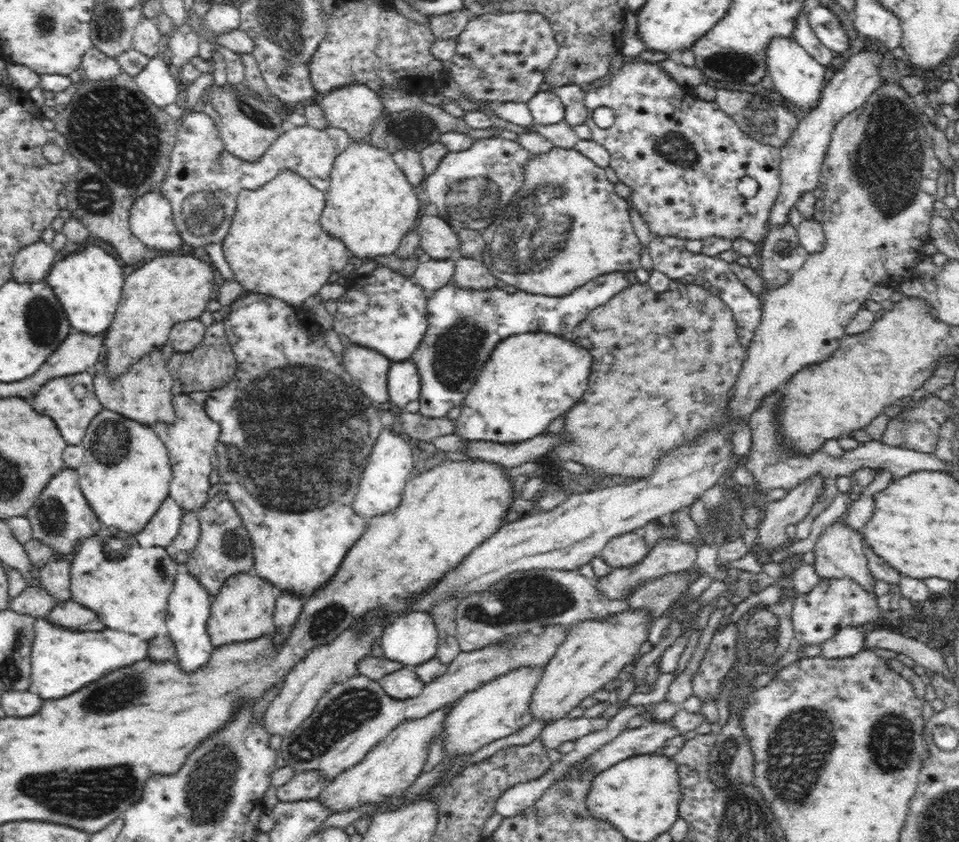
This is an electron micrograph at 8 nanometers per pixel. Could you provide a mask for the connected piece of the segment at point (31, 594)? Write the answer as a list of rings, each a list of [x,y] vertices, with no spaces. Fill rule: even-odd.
[[[27,586],[18,596],[10,598],[8,608],[34,618],[49,617],[48,612],[58,604],[58,599],[42,586]]]

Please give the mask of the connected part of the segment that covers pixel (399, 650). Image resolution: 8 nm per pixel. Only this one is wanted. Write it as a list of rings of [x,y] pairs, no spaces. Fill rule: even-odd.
[[[412,611],[401,614],[383,630],[383,656],[405,666],[418,666],[438,656],[438,632],[432,615]]]

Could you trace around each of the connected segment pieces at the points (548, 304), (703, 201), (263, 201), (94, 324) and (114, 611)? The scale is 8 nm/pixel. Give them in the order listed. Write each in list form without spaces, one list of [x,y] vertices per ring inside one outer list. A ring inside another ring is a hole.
[[[612,272],[590,279],[584,286],[576,288],[575,292],[565,296],[545,296],[531,294],[519,290],[515,294],[508,294],[500,288],[492,289],[468,289],[461,288],[454,281],[449,282],[444,288],[428,295],[428,328],[418,350],[412,354],[411,362],[416,365],[421,380],[421,391],[418,401],[419,413],[430,418],[446,417],[447,412],[455,406],[461,406],[468,391],[476,382],[484,364],[496,344],[500,340],[514,336],[514,334],[526,334],[526,332],[542,332],[546,335],[568,336],[573,328],[582,322],[592,310],[608,303],[623,291],[631,287],[628,278],[622,272]]]
[[[633,57],[632,60],[626,60],[621,68],[613,71],[613,77],[609,80],[608,84],[590,89],[585,96],[585,105],[590,114],[585,124],[586,126],[589,126],[589,129],[591,130],[591,139],[604,146],[604,148],[610,153],[609,165],[614,171],[616,171],[616,174],[619,176],[619,181],[624,182],[626,186],[630,186],[631,194],[628,198],[629,204],[633,208],[636,208],[642,215],[642,218],[644,218],[650,229],[652,237],[675,237],[684,240],[704,240],[704,238],[710,238],[710,236],[718,236],[730,241],[736,240],[736,238],[744,238],[745,240],[750,240],[750,242],[758,248],[763,245],[761,244],[762,238],[767,237],[770,230],[766,225],[768,224],[768,219],[775,200],[780,194],[780,148],[772,148],[772,146],[768,144],[760,144],[760,141],[752,140],[752,137],[737,124],[733,117],[728,116],[723,109],[719,107],[718,103],[697,99],[692,90],[680,85],[670,73],[665,69],[660,68],[658,63],[649,63],[648,61],[642,61],[642,59],[636,59],[636,57]],[[602,106],[610,108],[615,116],[614,123],[609,128],[605,129],[598,127],[591,116],[596,108],[602,108]],[[744,176],[754,178],[759,184],[759,189],[754,197],[746,198],[738,193],[738,188],[736,186],[740,178],[744,178]]]
[[[281,169],[280,172],[276,173],[275,177],[272,177],[272,180],[263,184],[260,188],[257,188],[256,190],[244,189],[243,191],[240,191],[236,202],[237,206],[234,210],[232,225],[230,230],[228,230],[228,235],[223,239],[222,251],[224,251],[224,257],[230,265],[230,269],[234,272],[234,280],[238,281],[246,291],[272,296],[273,298],[286,302],[290,306],[300,308],[304,303],[311,301],[314,295],[319,294],[322,286],[325,286],[325,284],[328,283],[328,277],[332,272],[339,272],[340,274],[344,273],[354,264],[351,261],[351,255],[348,254],[344,242],[336,240],[336,237],[331,237],[331,234],[328,234],[321,225],[321,214],[326,202],[325,192],[323,189],[317,189],[315,185],[310,184],[306,178],[300,176],[295,170]]]
[[[88,244],[82,252],[70,254],[64,260],[56,262],[46,279],[64,307],[73,332],[77,330],[95,335],[103,333],[112,324],[123,297],[125,278],[122,266],[104,248]]]
[[[107,527],[106,530],[100,529],[92,536],[83,538],[70,561],[71,599],[96,613],[100,622],[106,625],[105,628],[125,632],[127,636],[140,636],[147,641],[158,634],[167,634],[165,619],[169,596],[176,575],[180,568],[183,568],[167,549],[161,546],[144,548],[134,534],[126,533],[116,527]]]

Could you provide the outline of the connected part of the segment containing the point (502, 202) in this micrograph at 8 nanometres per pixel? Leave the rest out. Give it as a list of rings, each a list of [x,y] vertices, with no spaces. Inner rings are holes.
[[[496,136],[475,140],[468,150],[448,152],[436,170],[423,180],[423,192],[431,204],[436,204],[437,215],[447,220],[456,234],[464,228],[486,229],[524,183],[521,166],[530,156],[533,155],[517,141]]]

